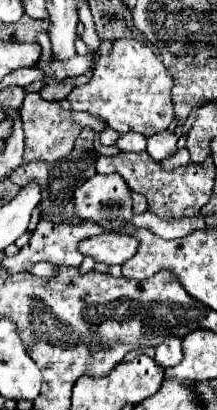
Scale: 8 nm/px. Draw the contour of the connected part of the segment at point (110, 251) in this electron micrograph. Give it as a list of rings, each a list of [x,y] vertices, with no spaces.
[[[112,232],[92,236],[80,244],[80,252],[84,256],[92,256],[98,262],[106,262],[110,266],[124,264],[132,258],[140,248],[140,240],[134,236],[114,236]]]

